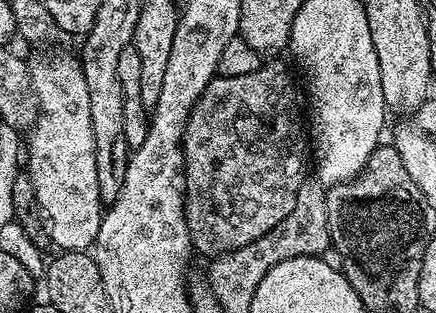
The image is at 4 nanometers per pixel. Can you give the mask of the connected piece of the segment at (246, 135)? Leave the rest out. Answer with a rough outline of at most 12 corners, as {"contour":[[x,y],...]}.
{"contour":[[283,64],[216,75],[183,135],[206,258],[257,242],[305,183]]}

